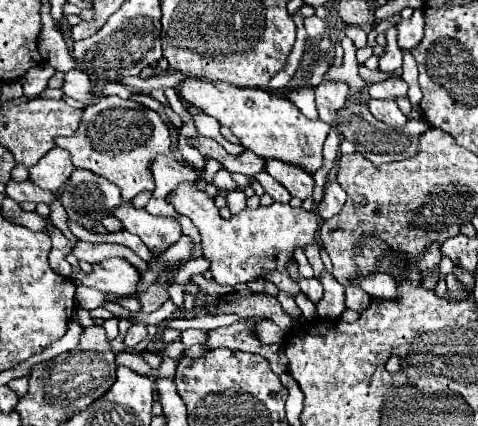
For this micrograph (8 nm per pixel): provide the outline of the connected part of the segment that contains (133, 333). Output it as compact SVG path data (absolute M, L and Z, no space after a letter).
M144 321L132 323L130 329L128 329L128 335L126 335L126 339L124 339L124 345L126 345L126 347L136 347L142 339L146 339L146 337L148 337L148 329L146 329L146 327L148 327L148 325L146 325Z

